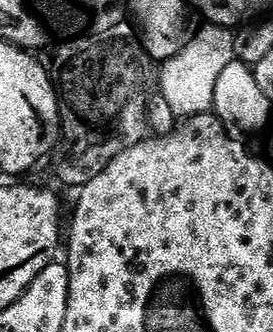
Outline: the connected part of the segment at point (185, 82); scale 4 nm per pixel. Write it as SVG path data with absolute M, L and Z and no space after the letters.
M202 25L197 35L190 37L185 46L171 60L161 67L161 90L159 97L171 108L171 112L181 120L193 118L196 114L208 114L213 108L215 80L235 61L234 31L224 26Z

